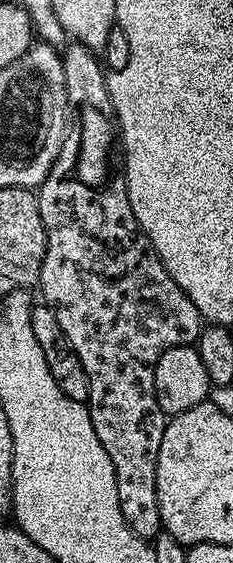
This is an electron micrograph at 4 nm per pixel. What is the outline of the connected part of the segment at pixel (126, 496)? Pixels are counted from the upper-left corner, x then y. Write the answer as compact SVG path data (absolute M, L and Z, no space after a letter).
M72 41L64 47L62 58L66 73L66 101L70 118L66 124L64 140L60 146L58 157L50 169L46 181L38 188L36 197L38 209L42 213L42 225L46 229L46 257L42 261L38 291L44 294L43 302L52 310L54 317L58 317L58 325L62 325L62 333L66 333L74 353L78 353L78 357L82 361L82 369L86 369L86 377L90 377L90 393L86 406L90 413L90 421L94 425L94 433L98 433L98 441L102 441L102 449L106 449L106 453L110 453L110 461L114 465L114 477L118 481L118 505L122 509L122 517L139 539L152 541L162 530L160 510L158 509L158 449L162 449L162 433L166 422L164 410L158 405L158 397L154 389L154 373L158 361L162 357L162 353L166 353L166 349L186 347L197 342L202 330L202 320L194 301L190 301L190 297L186 297L186 293L182 293L182 289L176 284L174 277L170 277L170 273L156 256L156 250L152 248L150 241L140 230L138 221L134 217L134 209L130 209L128 186L124 176L124 157L121 144L118 142L118 128L108 92L108 80L97 52L90 50L86 45Z

